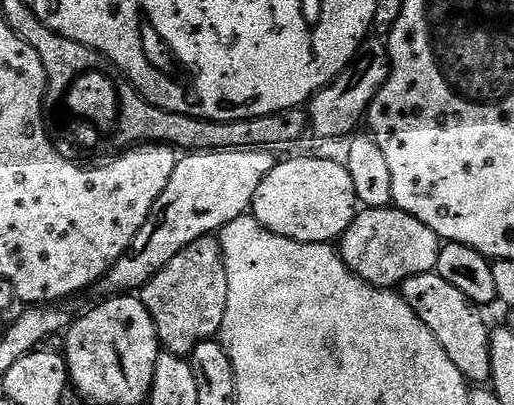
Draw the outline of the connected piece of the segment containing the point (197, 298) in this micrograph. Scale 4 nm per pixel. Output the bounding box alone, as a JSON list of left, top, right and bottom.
[141,238,227,356]

